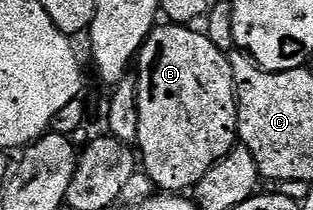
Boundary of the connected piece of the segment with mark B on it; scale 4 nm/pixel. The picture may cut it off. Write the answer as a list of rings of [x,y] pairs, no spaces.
[[[163,25],[155,26],[150,32],[150,36],[146,38],[145,45],[138,52],[136,60],[136,78],[138,80],[138,100],[140,101],[140,137],[136,144],[137,150],[140,152],[140,163],[144,166],[144,173],[153,181],[155,188],[162,193],[186,193],[189,192],[200,181],[200,177],[204,177],[204,173],[208,173],[208,169],[212,169],[212,165],[216,161],[223,159],[230,150],[236,145],[238,139],[238,101],[234,90],[234,74],[230,68],[230,61],[227,52],[216,49],[216,45],[212,45],[212,41],[201,30],[195,29],[190,25]]]

